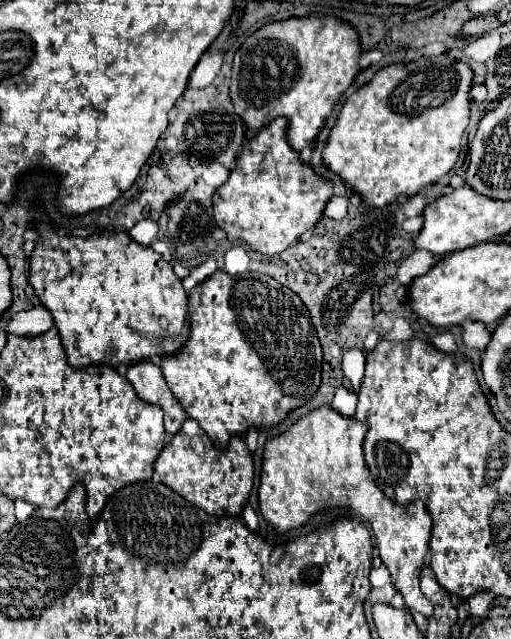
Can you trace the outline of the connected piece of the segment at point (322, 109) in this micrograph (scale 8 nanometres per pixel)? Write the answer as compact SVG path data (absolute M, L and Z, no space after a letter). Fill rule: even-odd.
M334 17L288 19L260 27L234 55L230 99L244 125L258 133L276 117L288 119L286 139L294 151L312 145L340 95L360 71L358 33Z

